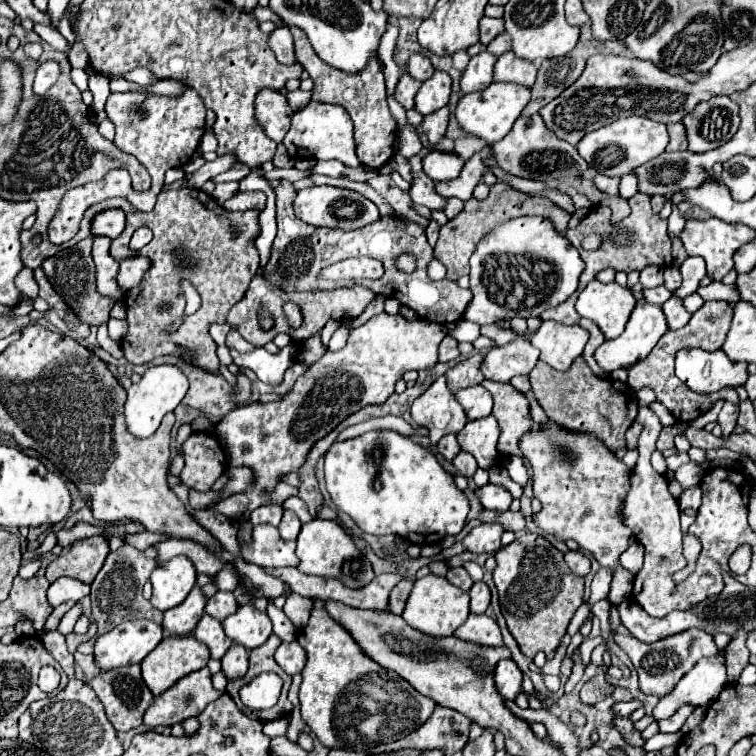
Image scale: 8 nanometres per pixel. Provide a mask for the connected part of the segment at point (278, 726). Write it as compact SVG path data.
M283 717L283 719L277 719L277 721L269 721L265 725L265 733L269 737L279 737L279 735L287 735L287 729L289 729L289 721Z

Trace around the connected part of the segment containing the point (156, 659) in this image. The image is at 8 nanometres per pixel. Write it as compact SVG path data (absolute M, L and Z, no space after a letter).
M193 635L165 637L155 651L143 659L143 681L153 695L161 695L181 677L203 669L207 661L209 649Z

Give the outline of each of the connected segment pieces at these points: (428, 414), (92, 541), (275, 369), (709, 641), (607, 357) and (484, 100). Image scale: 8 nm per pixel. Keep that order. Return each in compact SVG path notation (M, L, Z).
M445 375L413 401L411 417L429 429L431 443L437 443L447 433L459 433L467 423L467 415L449 391Z
M103 537L79 539L71 545L67 553L59 555L55 561L49 563L45 577L47 581L53 583L55 579L67 575L91 585L95 575L103 567L107 553L109 553L109 545Z
M289 343L287 347L279 349L277 355L271 355L263 347L257 347L257 349L247 351L247 353L239 353L231 347L229 347L229 351L237 367L251 369L257 373L257 377L263 383L273 383L273 385L279 385L283 381L285 369L289 365L293 365L293 361L297 357L297 345L295 343Z
M687 629L677 635L669 635L665 639L659 639L655 643L641 643L639 639L635 639L631 635L615 635L615 643L633 661L635 671L639 673L639 689L647 695L657 695L657 697L667 695L677 685L677 681L689 669L693 669L697 659L709 657L709 655L713 655L713 651L717 651L713 637L703 629Z
M639 299L629 321L627 321L627 327L625 331L615 337L615 339L609 339L605 341L597 351L595 351L595 359L597 363L605 369L605 371L615 371L615 369L627 369L631 365L635 365L637 361L645 359L651 349L657 345L657 341L665 335L667 331L667 321L665 321L665 315L663 315L663 309L655 303L647 303L645 299Z
M491 83L483 91L463 95L459 105L457 105L455 115L457 115L461 129L465 129L471 135L485 139L487 143L495 143L511 131L513 123L519 119L521 111L525 109L525 105L529 101L531 101L529 87L523 87L523 85L517 85L517 83Z

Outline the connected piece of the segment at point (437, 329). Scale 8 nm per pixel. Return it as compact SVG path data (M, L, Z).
M379 313L357 327L341 351L327 351L313 363L279 401L255 401L225 415L223 421L215 425L215 431L227 453L227 465L251 468L257 484L221 501L213 509L232 521L242 522L247 521L255 509L269 505L269 494L281 477L296 472L319 439L329 435L351 413L367 405L385 403L405 371L421 371L437 365L437 349L445 331L445 325L433 321L405 319L399 313Z

